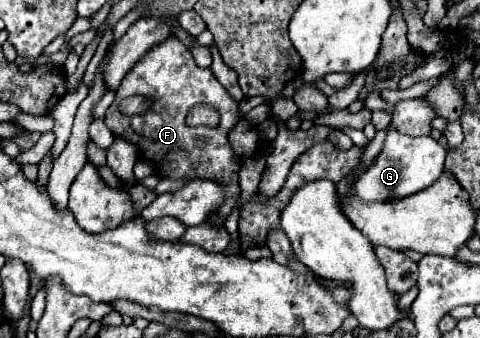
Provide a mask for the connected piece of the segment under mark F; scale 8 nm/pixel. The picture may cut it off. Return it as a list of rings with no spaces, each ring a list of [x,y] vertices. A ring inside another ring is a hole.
[[[171,37],[165,43],[153,47],[147,55],[143,55],[139,63],[123,77],[121,85],[117,87],[117,97],[105,115],[105,123],[113,135],[121,135],[133,145],[137,145],[139,155],[155,163],[159,171],[167,169],[171,179],[205,177],[221,183],[225,191],[229,191],[229,199],[225,199],[225,211],[221,211],[221,215],[213,215],[213,219],[209,219],[211,225],[223,225],[229,211],[237,205],[239,201],[237,171],[241,167],[241,163],[233,157],[233,151],[227,141],[229,129],[239,121],[239,109],[237,103],[229,97],[229,93],[223,87],[217,87],[217,83],[219,81],[213,75],[213,71],[197,67],[189,49],[177,37]],[[129,95],[151,97],[153,99],[151,111],[143,115],[123,115],[119,111],[119,103]],[[199,103],[217,109],[219,125],[215,129],[205,125],[189,127],[185,123],[189,111]]]

